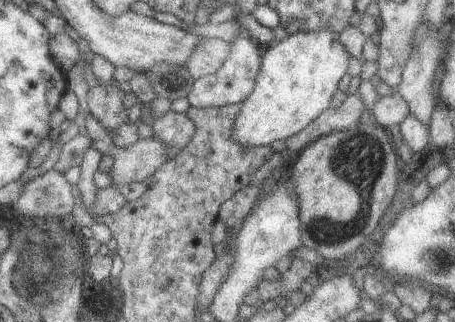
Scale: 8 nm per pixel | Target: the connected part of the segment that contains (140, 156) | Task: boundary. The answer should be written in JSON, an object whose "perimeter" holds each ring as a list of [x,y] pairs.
{"perimeter":[[[139,138],[131,146],[109,150],[112,164],[108,170],[112,185],[121,187],[147,178],[167,160],[167,148],[155,138]]]}

